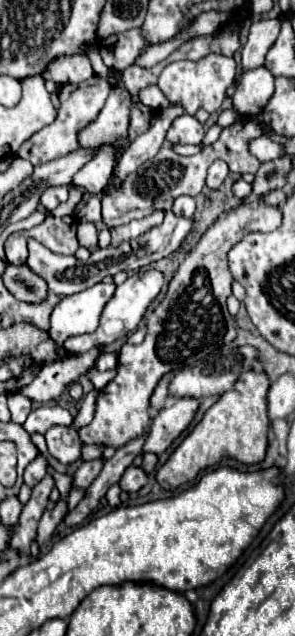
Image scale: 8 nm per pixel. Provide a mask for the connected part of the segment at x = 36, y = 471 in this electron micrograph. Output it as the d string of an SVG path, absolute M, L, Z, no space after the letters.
M38 455L24 471L24 483L34 487L36 483L40 483L46 477L46 469L48 469L48 459L44 455Z

